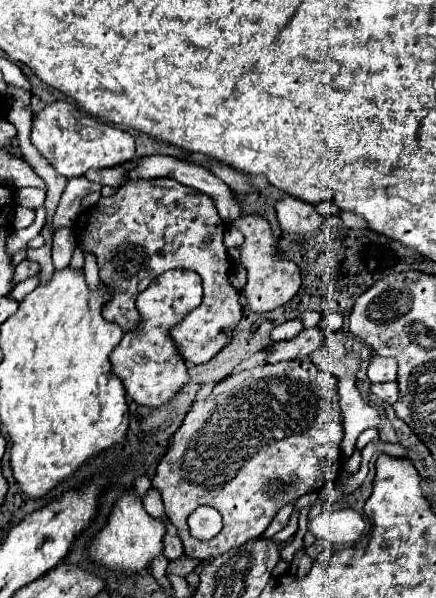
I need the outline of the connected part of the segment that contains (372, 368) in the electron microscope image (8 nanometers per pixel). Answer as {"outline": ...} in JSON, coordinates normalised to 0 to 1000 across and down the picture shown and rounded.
{"outline":[[[853,594],[849,607],[844,607],[844,634],[858,640],[872,637],[908,637],[908,604],[899,597],[872,597],[872,594]]]}

